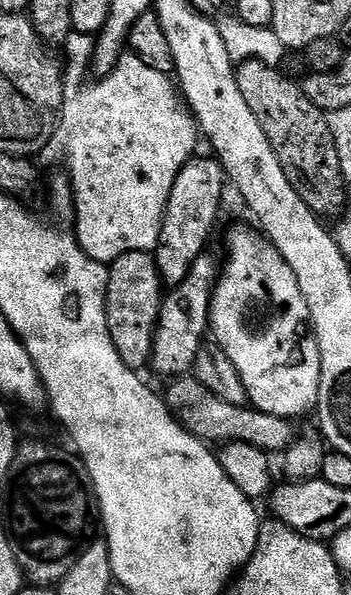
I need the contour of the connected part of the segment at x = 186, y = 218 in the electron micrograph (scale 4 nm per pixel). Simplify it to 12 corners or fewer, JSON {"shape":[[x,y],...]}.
{"shape":[[217,157],[176,176],[152,251],[178,286],[209,247],[228,179]]}

